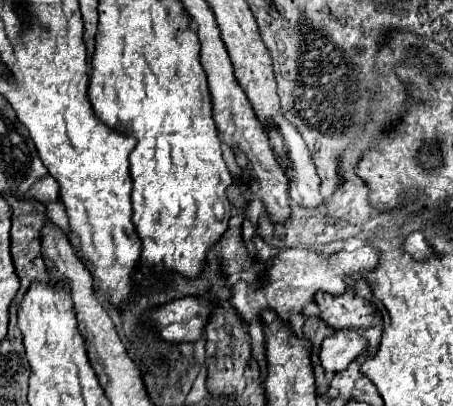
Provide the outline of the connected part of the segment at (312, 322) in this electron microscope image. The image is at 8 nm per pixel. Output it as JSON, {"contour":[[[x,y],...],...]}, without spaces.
{"contour":[[[308,317],[308,319],[304,321],[302,331],[304,331],[304,335],[310,339],[310,343],[312,343],[312,353],[314,353],[314,355],[318,355],[322,341],[334,333],[334,329],[330,329],[326,323],[322,323],[320,317]]]}

